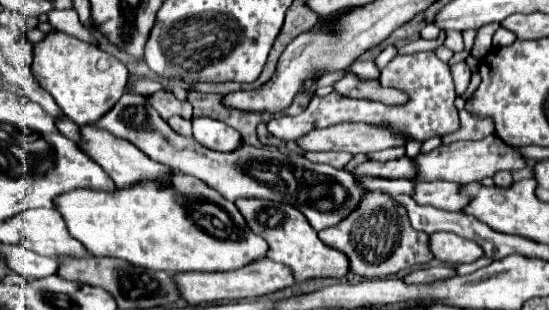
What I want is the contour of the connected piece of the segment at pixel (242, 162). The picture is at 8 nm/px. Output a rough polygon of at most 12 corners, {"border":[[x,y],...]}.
{"border":[[124,94],[92,126],[232,202],[296,206],[316,232],[368,192],[346,170],[302,154],[228,154],[178,136]]}

